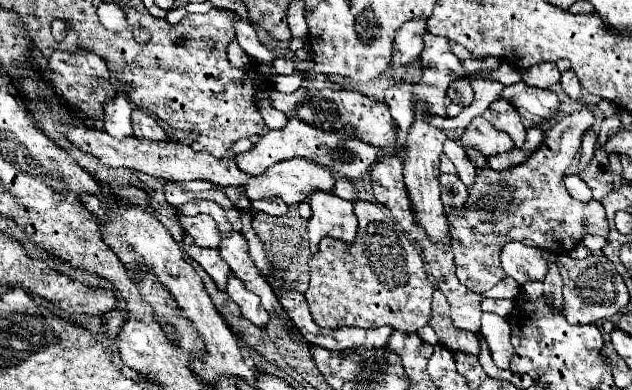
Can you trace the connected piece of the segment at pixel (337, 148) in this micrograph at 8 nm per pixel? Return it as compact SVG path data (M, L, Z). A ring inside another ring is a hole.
M291 116L283 128L265 132L251 150L237 154L235 162L241 172L245 172L249 176L259 176L277 162L283 162L289 158L307 158L311 162L327 166L337 176L357 180L379 160L379 156L383 152L385 152L383 148L373 148L371 144L361 144L361 140L357 140L353 136L353 132L349 132L349 128L345 128L345 132L321 132L319 128L307 126L305 122Z

